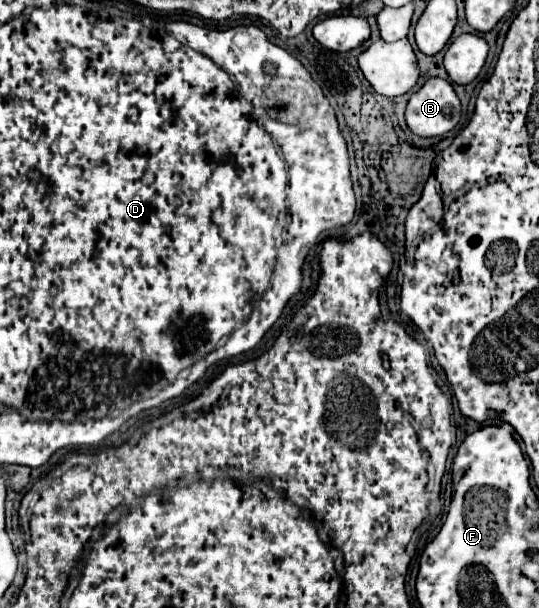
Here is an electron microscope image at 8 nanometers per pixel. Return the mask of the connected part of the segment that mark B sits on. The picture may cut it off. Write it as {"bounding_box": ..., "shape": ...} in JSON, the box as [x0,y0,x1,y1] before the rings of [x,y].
{"bounding_box":[405,78,461,136],"shape":[[[443,78],[427,80],[411,98],[405,110],[407,126],[417,136],[443,136],[461,118],[461,102]]]}

